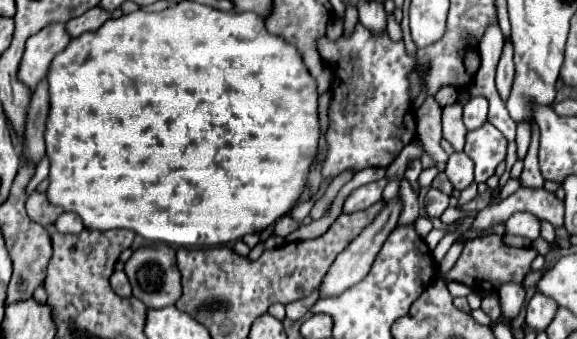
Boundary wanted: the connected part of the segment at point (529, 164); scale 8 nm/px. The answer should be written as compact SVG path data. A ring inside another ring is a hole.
M532 122L532 140L530 140L530 148L528 148L528 154L524 158L524 172L520 176L522 180L522 186L532 186L532 188L538 188L544 184L544 178L538 170L538 130L536 130L536 122Z

